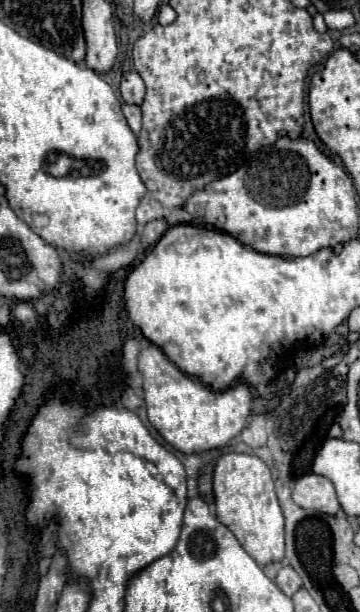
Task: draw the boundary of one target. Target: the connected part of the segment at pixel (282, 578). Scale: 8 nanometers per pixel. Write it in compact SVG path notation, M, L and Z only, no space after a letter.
M283 566L277 574L277 586L287 594L293 596L301 588L301 578L291 566Z

